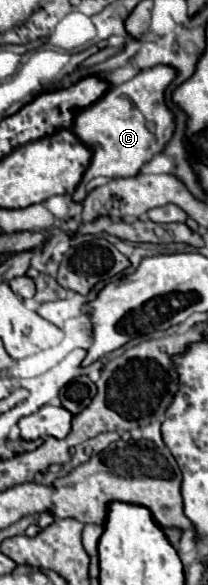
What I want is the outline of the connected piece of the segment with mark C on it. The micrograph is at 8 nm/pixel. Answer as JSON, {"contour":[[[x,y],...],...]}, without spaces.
{"contour":[[[154,66],[150,70],[142,70],[132,80],[112,86],[98,102],[94,102],[94,106],[90,106],[90,110],[82,110],[82,114],[74,118],[72,132],[78,134],[78,138],[94,152],[82,184],[72,195],[75,202],[81,203],[85,199],[84,184],[90,178],[136,176],[146,162],[166,148],[174,136],[176,120],[164,102],[164,92],[174,78],[176,70],[172,66]]]}

